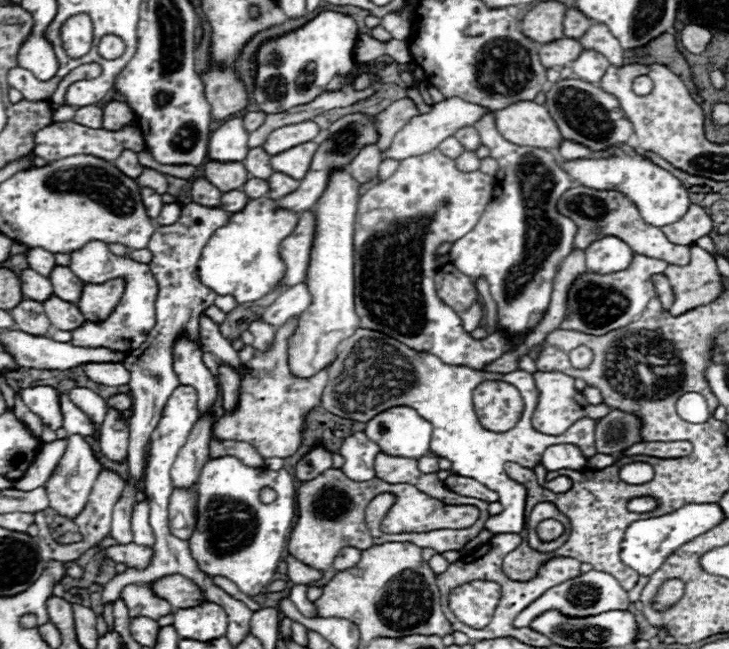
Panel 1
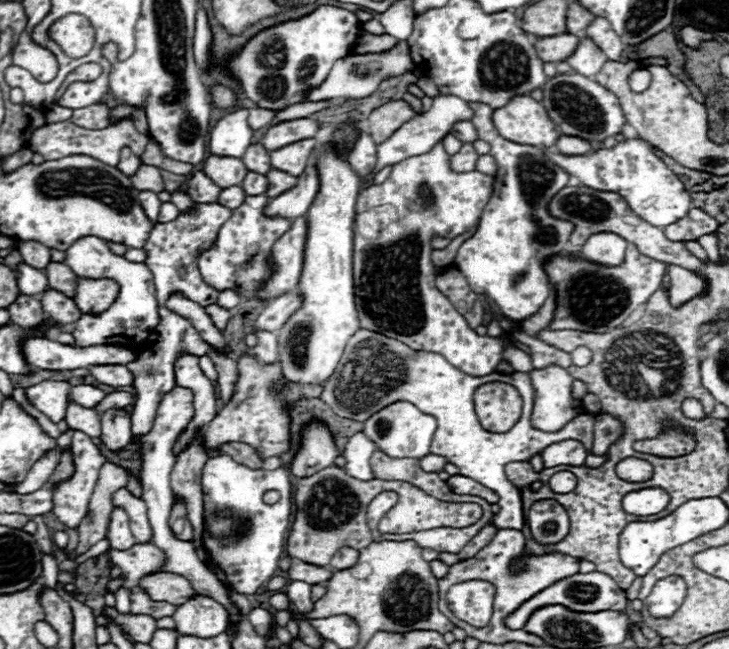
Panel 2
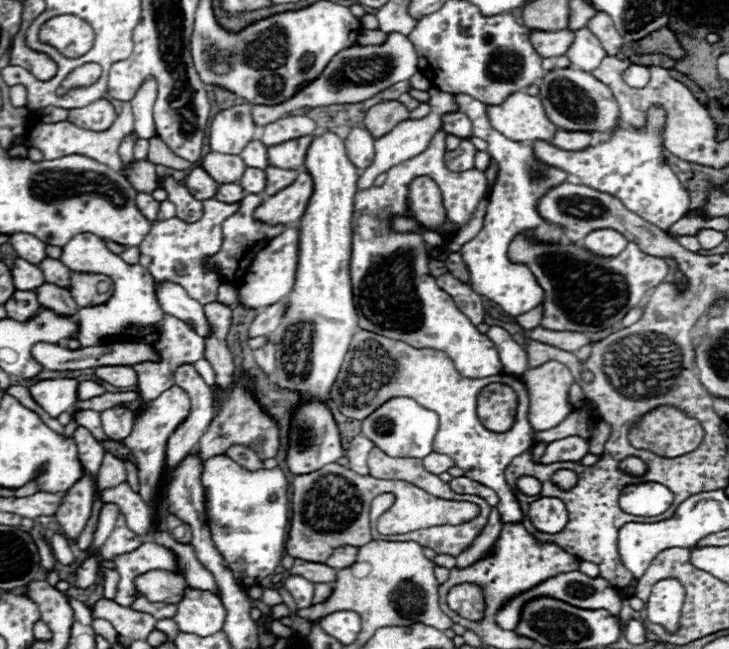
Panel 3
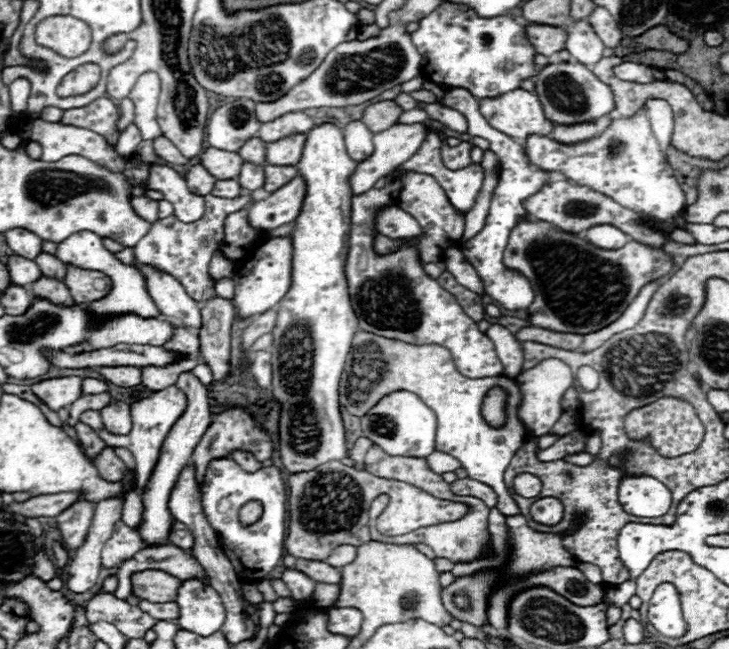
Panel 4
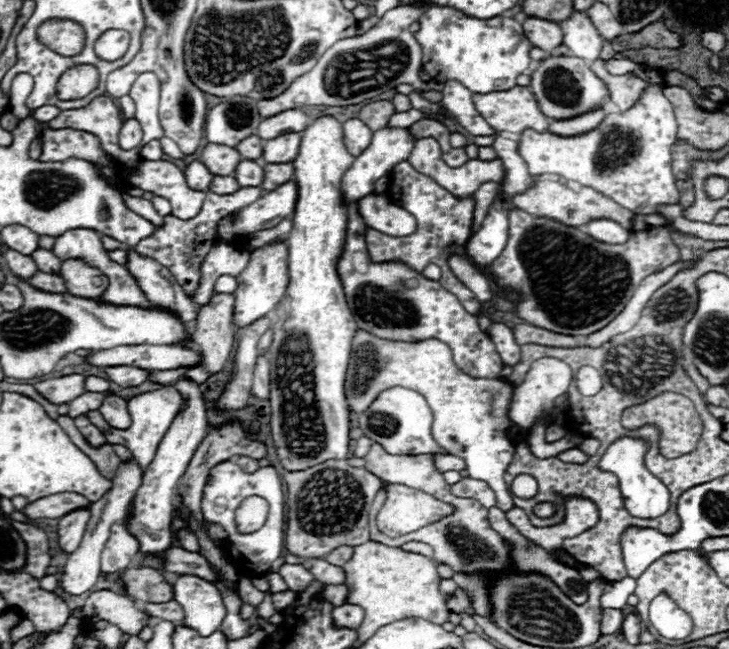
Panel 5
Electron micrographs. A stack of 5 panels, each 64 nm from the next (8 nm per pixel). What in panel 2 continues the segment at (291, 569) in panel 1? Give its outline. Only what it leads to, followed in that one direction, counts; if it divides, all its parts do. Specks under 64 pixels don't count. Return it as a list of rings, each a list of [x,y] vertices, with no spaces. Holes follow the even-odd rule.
[[[290,558],[288,576],[290,576],[290,580],[298,580],[298,582],[306,582],[306,584],[324,584],[332,578],[332,570],[304,564],[298,558]]]

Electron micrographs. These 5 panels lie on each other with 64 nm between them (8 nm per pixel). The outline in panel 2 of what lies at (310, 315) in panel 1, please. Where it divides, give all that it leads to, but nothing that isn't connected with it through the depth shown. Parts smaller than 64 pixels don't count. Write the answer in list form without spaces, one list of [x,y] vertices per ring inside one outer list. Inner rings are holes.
[[[326,144],[316,150],[316,164],[318,164],[318,172],[320,172],[320,176],[322,176],[322,192],[318,194],[318,200],[314,202],[314,208],[310,208],[310,212],[308,212],[308,236],[310,236],[310,240],[306,240],[306,268],[302,270],[302,280],[300,280],[300,284],[298,284],[298,288],[300,288],[300,292],[302,292],[302,296],[304,296],[304,306],[302,306],[294,316],[290,316],[286,328],[280,328],[280,330],[278,330],[278,342],[280,342],[280,344],[278,344],[278,358],[280,358],[280,362],[282,362],[284,376],[286,376],[286,380],[290,380],[290,382],[300,382],[300,384],[326,382],[328,376],[334,372],[338,360],[342,358],[342,352],[344,352],[346,342],[350,340],[350,336],[352,336],[356,330],[360,330],[360,326],[358,326],[358,316],[356,316],[356,306],[354,306],[354,280],[352,280],[352,232],[354,232],[354,218],[356,218],[356,196],[360,194],[360,178],[354,174],[354,170],[350,168],[350,164],[348,164],[346,160],[338,160],[338,156],[334,154],[334,150],[328,148]]]

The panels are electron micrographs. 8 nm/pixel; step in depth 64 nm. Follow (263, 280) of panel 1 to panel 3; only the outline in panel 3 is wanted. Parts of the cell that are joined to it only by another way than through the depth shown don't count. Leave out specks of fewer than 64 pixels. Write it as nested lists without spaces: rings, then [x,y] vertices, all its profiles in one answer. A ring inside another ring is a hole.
[[[244,196],[242,202],[240,202],[238,212],[234,212],[234,216],[230,216],[230,220],[226,220],[226,224],[222,224],[222,248],[214,256],[208,256],[204,260],[204,266],[218,276],[220,284],[238,286],[242,276],[246,276],[248,268],[252,266],[256,250],[266,248],[268,242],[272,242],[276,236],[280,236],[286,230],[284,224],[270,226],[270,224],[262,224],[260,220],[256,220],[254,212],[260,204],[262,204],[260,196]]]

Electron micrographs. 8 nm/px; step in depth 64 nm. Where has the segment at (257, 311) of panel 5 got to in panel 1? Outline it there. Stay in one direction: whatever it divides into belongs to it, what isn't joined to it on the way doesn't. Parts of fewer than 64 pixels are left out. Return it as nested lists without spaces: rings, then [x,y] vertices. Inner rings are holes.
[[[310,210],[300,216],[298,228],[286,240],[282,240],[280,252],[286,262],[286,280],[282,280],[282,286],[294,286],[306,278],[314,232],[316,232],[316,216]]]

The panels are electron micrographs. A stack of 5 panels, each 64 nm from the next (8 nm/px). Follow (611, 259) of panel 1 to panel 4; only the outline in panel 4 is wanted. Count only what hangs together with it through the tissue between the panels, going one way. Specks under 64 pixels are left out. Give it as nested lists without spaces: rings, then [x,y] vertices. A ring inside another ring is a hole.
[[[594,226],[584,234],[584,238],[602,250],[618,250],[630,240],[622,230],[614,226]]]

